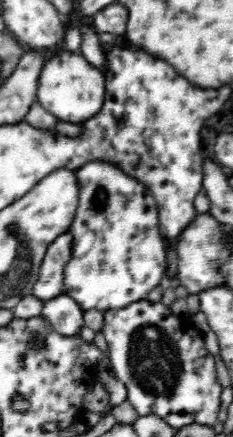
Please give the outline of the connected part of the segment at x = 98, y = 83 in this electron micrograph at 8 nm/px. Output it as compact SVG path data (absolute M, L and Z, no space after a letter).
M63 49L56 51L42 67L37 86L37 100L60 122L80 125L102 110L105 92L104 72L86 61L82 54Z

